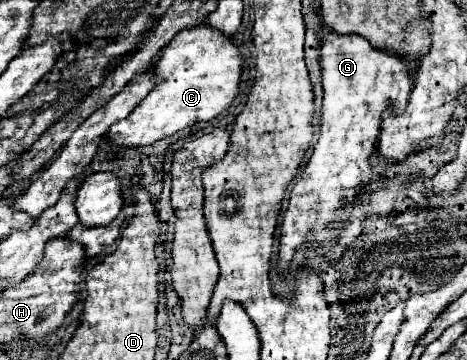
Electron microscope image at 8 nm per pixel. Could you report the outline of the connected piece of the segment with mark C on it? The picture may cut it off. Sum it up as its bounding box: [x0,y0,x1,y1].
[106,24,242,148]

